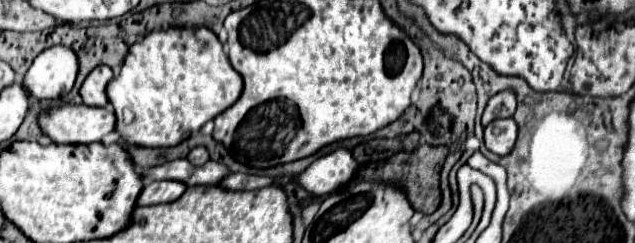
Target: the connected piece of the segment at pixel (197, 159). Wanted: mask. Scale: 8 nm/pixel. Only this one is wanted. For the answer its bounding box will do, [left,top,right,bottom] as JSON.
[188,146,210,166]

